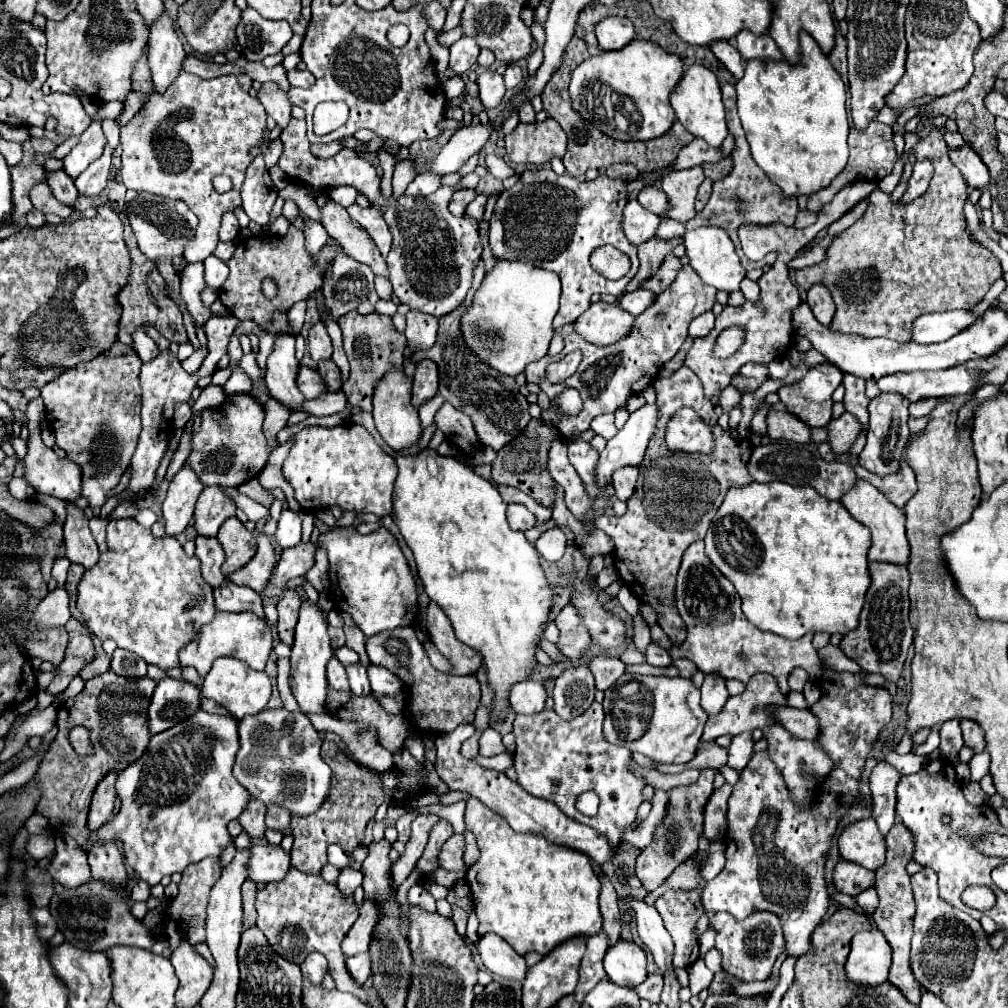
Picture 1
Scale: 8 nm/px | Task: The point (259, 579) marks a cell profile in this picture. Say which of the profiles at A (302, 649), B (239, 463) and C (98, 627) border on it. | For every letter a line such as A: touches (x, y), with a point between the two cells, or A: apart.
A: apart
B: apart
C: apart

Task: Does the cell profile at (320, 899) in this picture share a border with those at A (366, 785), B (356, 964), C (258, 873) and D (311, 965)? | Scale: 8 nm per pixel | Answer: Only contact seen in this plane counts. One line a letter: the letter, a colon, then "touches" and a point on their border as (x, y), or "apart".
A: touches (303, 871)
B: touches (351, 975)
C: touches (280, 880)
D: touches (323, 956)

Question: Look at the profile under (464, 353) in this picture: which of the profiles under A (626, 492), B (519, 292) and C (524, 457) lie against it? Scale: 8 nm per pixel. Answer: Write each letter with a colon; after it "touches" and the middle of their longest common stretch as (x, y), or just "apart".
A: apart
B: touches (460, 326)
C: touches (516, 436)

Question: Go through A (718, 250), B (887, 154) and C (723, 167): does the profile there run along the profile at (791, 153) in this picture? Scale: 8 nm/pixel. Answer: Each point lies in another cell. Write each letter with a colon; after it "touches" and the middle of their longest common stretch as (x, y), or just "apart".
A: apart
B: touches (845, 165)
C: apart

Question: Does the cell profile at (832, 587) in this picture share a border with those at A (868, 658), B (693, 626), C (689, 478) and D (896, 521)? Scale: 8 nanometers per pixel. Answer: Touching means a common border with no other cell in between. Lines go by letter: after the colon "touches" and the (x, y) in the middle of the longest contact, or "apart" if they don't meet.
A: touches (864, 601)
B: touches (740, 601)
C: touches (721, 504)
D: touches (861, 524)

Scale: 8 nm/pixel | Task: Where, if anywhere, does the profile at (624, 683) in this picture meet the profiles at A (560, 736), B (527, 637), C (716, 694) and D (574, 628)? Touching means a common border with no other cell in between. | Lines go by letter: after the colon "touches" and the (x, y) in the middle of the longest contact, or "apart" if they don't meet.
A: touches (604, 734)
B: apart
C: touches (701, 705)
D: apart

